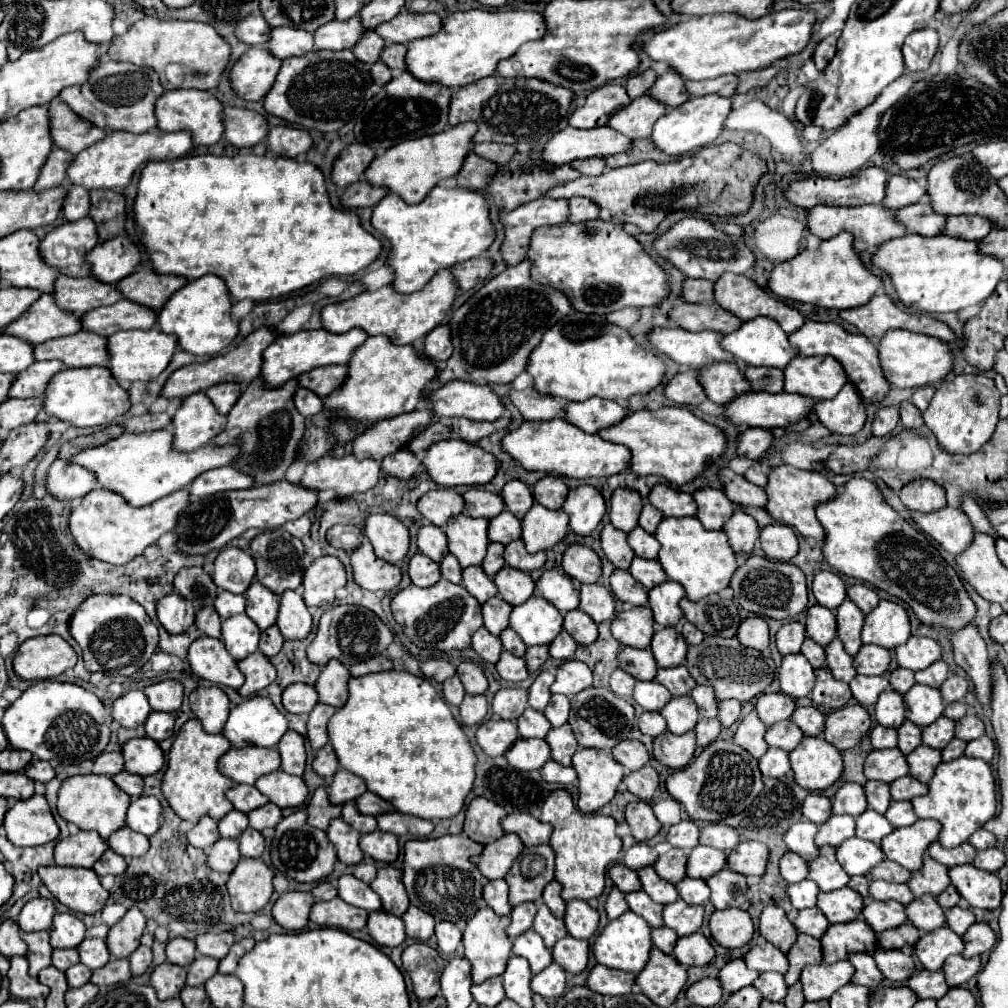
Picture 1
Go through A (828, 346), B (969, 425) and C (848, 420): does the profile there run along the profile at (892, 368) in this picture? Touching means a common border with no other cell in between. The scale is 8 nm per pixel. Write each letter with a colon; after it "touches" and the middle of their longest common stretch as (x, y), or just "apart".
A: touches (882, 367)
B: touches (944, 380)
C: apart

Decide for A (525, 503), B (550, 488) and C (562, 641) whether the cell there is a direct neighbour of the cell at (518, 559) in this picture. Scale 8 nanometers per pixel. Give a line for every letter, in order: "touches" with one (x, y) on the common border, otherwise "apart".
A: apart
B: apart
C: apart

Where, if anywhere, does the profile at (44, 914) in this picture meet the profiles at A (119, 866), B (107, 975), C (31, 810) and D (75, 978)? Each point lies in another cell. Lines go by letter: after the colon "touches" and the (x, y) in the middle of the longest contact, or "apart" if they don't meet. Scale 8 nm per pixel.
A: apart
B: apart
C: apart
D: apart

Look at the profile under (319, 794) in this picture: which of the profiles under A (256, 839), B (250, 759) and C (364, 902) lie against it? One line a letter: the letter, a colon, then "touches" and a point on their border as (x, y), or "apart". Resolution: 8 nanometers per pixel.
A: apart
B: apart
C: apart

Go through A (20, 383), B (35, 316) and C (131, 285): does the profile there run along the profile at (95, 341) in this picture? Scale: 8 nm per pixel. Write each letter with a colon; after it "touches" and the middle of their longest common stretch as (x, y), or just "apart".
A: touches (53, 359)
B: touches (59, 336)
C: apart

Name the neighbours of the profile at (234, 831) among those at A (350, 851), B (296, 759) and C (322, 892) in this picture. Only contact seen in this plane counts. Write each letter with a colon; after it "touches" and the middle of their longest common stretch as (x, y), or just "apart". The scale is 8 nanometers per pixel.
A: apart
B: apart
C: apart

